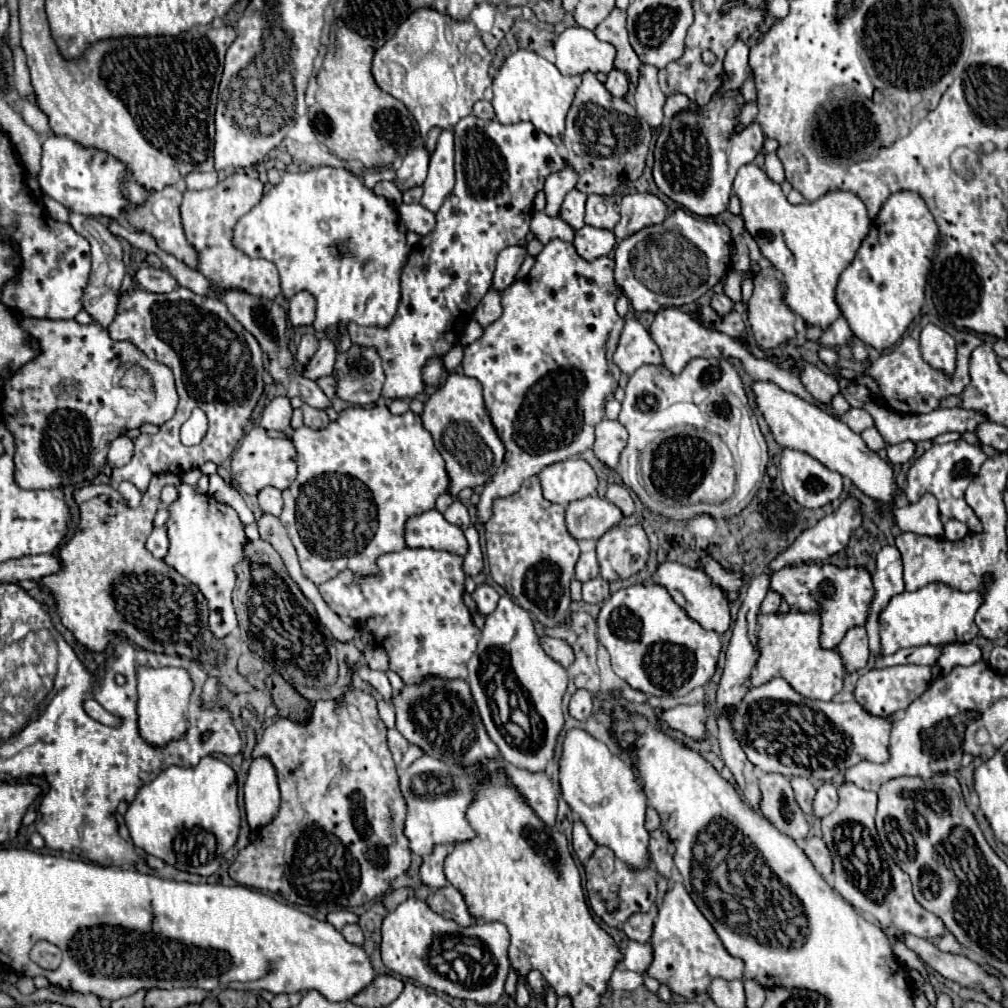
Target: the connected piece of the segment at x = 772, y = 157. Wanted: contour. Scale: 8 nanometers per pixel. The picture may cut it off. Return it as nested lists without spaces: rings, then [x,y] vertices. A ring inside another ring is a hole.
[[[777,152],[765,154],[765,172],[767,172],[767,176],[769,176],[773,182],[777,182],[777,184],[781,184],[781,182],[785,180],[785,168],[783,168]]]

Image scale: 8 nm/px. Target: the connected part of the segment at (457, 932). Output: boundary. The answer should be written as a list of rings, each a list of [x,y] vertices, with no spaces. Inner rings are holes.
[[[407,898],[385,916],[381,934],[383,964],[399,976],[413,978],[431,990],[461,1000],[473,1000],[481,1006],[497,1004],[505,992],[511,964],[507,958],[509,932],[501,922],[483,922],[461,928],[435,914],[423,900]]]

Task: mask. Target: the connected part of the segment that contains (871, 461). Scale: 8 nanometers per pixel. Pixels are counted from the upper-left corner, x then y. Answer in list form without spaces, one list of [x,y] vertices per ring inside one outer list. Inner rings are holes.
[[[755,382],[753,392],[757,396],[757,406],[763,412],[775,440],[793,450],[801,450],[817,458],[829,470],[837,470],[843,478],[849,478],[865,496],[871,500],[891,504],[899,492],[893,466],[883,460],[877,452],[869,450],[867,444],[859,434],[855,434],[845,422],[831,418],[827,412],[819,410],[817,406],[801,400],[795,394],[781,390],[771,382]]]

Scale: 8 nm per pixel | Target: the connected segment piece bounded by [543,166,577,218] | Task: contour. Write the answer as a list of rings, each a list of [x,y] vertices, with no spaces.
[[[565,166],[559,174],[551,174],[547,178],[545,188],[543,188],[543,192],[547,196],[547,206],[545,206],[547,216],[551,216],[551,218],[559,216],[561,204],[563,204],[567,192],[571,192],[575,188],[575,184],[577,184],[577,174],[569,166]]]

